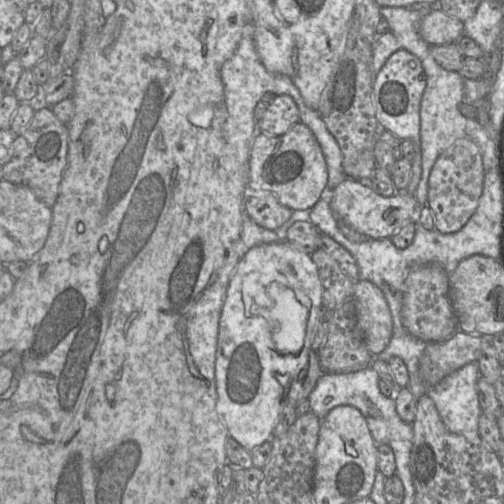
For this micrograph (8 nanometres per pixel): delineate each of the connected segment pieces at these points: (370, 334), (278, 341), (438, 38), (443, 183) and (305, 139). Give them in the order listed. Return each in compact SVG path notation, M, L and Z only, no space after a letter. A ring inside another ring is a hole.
M359 280L354 283L352 302L367 350L372 355L381 353L387 347L393 329L391 313L383 292L371 281Z
M286 241L252 247L232 274L223 304L214 355L217 413L227 437L253 451L272 436L291 381L308 361L322 308L322 284L310 254Z
M435 7L421 19L419 34L430 45L455 43L464 36L464 23Z
M468 137L456 139L439 155L429 175L427 199L436 230L441 233L453 233L468 222L479 204L484 176L481 151Z
M299 121L285 134L271 136L260 133L252 140L249 156L249 191L268 191L273 193L278 201L294 211L309 211L322 197L328 186L328 167L322 149L312 130Z

